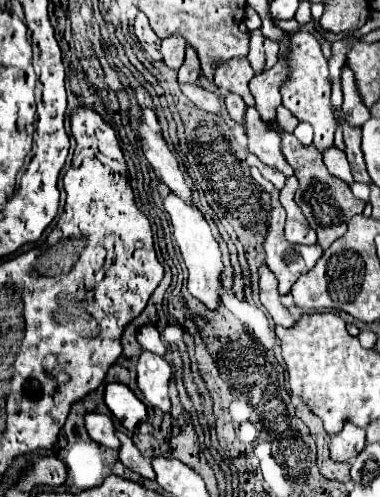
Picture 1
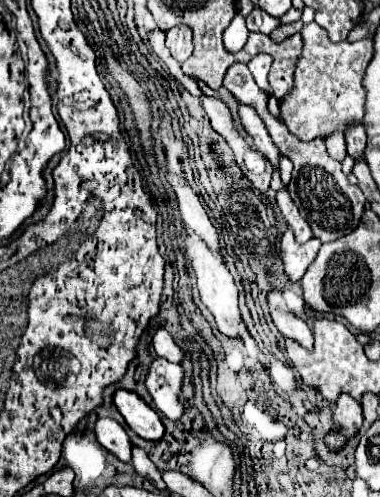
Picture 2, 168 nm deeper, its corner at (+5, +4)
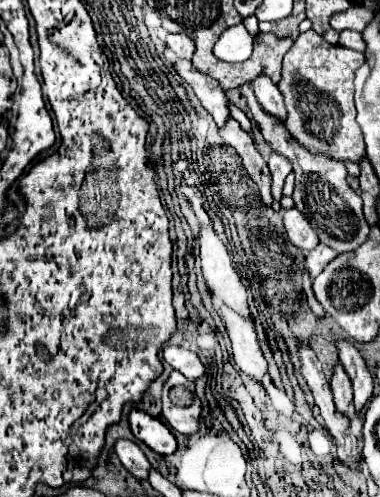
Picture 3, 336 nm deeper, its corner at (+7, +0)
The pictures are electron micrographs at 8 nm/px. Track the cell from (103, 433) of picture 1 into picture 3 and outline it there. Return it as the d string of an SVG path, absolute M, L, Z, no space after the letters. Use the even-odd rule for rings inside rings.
M120 438L120 440L116 440L116 444L114 444L114 452L118 454L122 466L124 466L132 476L146 480L148 470L150 470L150 464L148 464L144 452L142 452L134 442Z

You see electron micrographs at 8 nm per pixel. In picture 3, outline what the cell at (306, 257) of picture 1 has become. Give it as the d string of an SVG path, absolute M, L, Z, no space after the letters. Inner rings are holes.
M318 244L316 248L312 248L310 252L306 252L306 270L308 274L314 278L316 274L320 274L320 270L336 256L336 252L332 248L328 248L326 244Z

